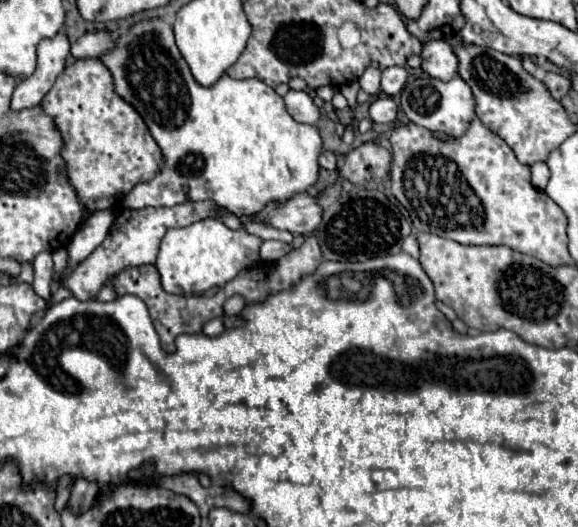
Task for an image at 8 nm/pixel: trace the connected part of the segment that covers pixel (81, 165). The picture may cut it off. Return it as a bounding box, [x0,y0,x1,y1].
[40,60,164,214]

